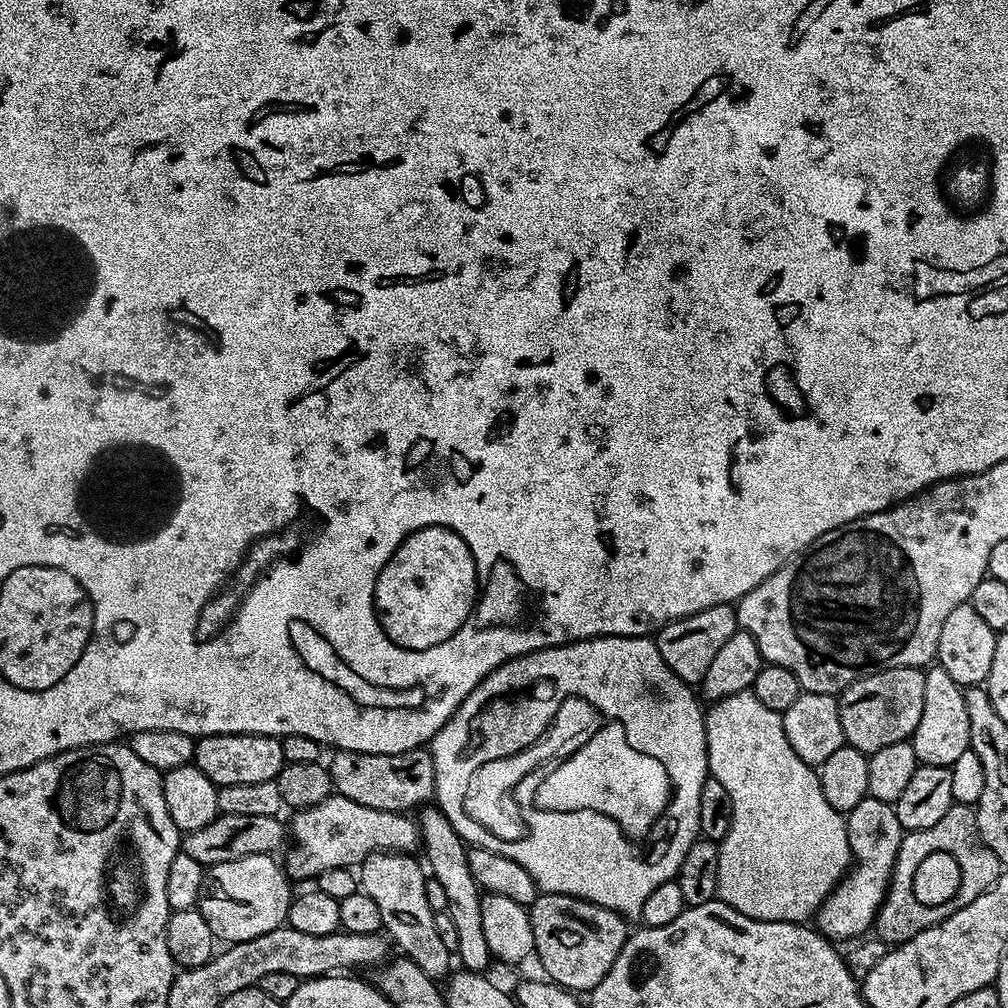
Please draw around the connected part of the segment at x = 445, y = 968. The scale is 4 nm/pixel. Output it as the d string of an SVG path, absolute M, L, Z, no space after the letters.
M372 852L359 865L358 884L367 896L374 898L378 911L382 913L383 931L388 940L396 948L400 947L407 959L422 966L430 979L440 982L453 971L454 953L446 950L438 926L434 926L436 913L430 902L426 902L426 868L416 858L406 852Z

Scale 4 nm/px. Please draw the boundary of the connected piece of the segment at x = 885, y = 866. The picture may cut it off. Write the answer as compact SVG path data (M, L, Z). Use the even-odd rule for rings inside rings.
M865 798L854 806L852 812L847 813L846 819L854 863L849 867L848 875L822 902L814 917L815 927L833 942L855 941L873 927L876 911L888 893L892 867L898 858L898 846L905 834L904 827L898 822L895 807L881 800Z

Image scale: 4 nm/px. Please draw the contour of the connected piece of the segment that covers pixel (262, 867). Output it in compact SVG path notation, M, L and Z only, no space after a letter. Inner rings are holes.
M254 854L234 862L213 864L205 871L198 910L217 941L228 946L246 942L287 921L294 889L287 871L272 860L275 859L271 855Z

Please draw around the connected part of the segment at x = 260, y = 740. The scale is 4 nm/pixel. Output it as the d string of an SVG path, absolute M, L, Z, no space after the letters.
M214 734L202 736L196 741L195 766L214 782L217 788L270 782L276 779L286 763L283 742L279 736L262 734Z

